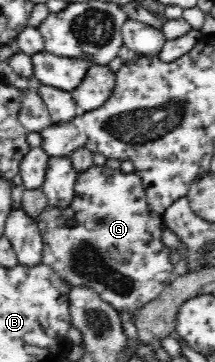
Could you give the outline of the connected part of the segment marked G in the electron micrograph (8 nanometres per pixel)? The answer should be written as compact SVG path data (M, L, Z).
M93 166L83 173L84 175L77 175L72 206L70 206L68 210L63 210L62 212L54 209L54 207L48 206L45 213L42 213L40 218L36 220L43 240L43 264L52 267L54 272L61 279L70 283L70 287L82 285L95 289L102 301L112 305L116 310L124 310L131 314L132 310L140 309L141 307L144 307L145 303L156 299L166 286L170 285L174 279L177 279L177 276L174 274L174 267L170 264L170 261L168 261L170 249L161 243L161 232L165 228L163 217L150 216L150 214L148 214L148 200L146 200L145 189L142 187L140 178L137 175L134 175L133 172L129 174L120 174L118 169L111 170L106 166L101 168Z

